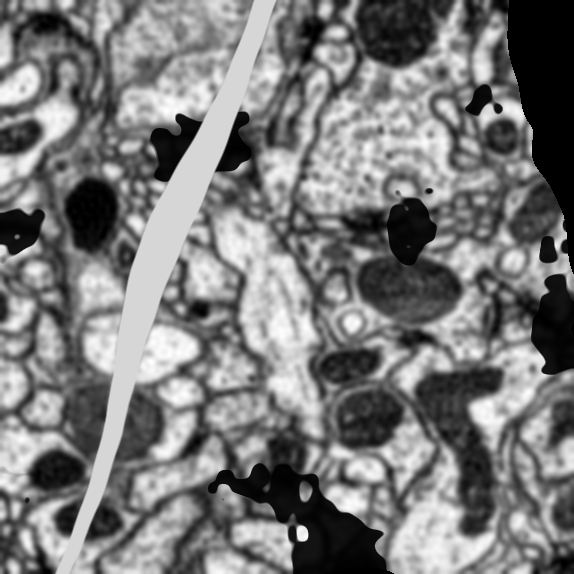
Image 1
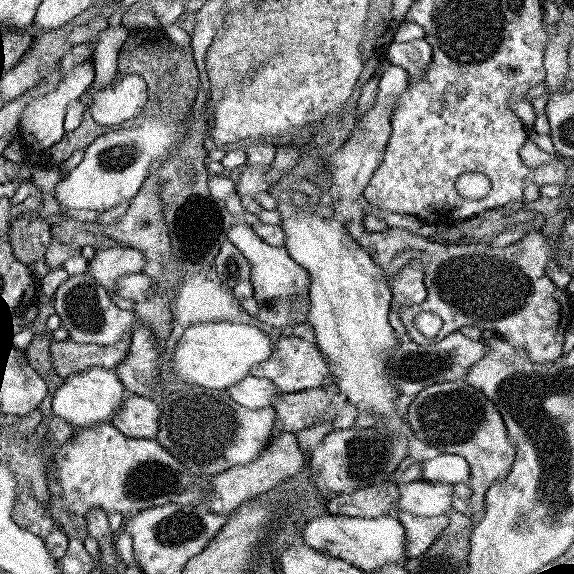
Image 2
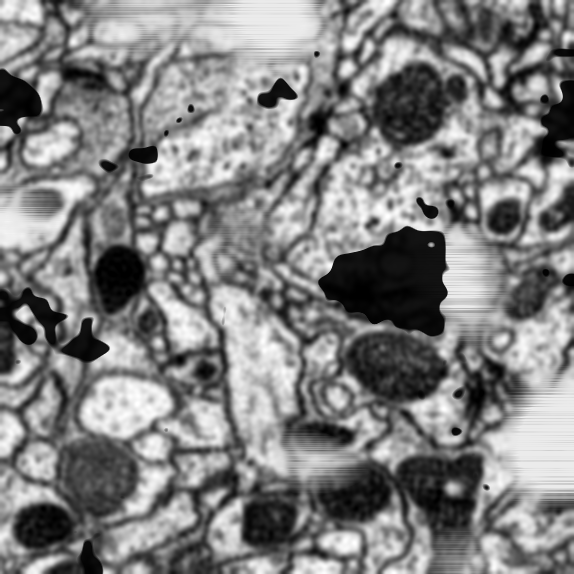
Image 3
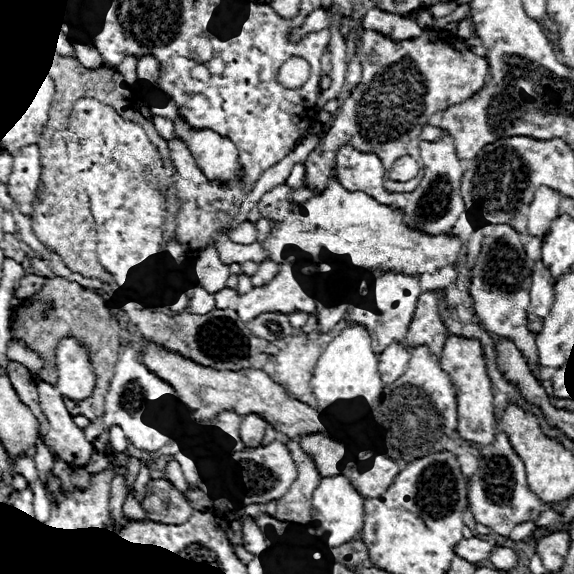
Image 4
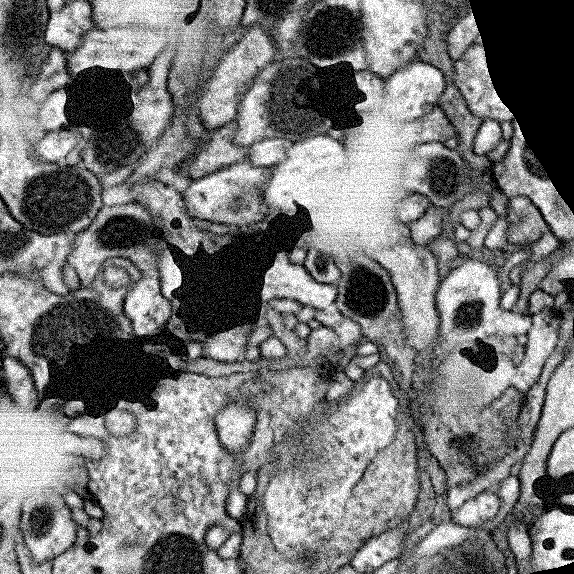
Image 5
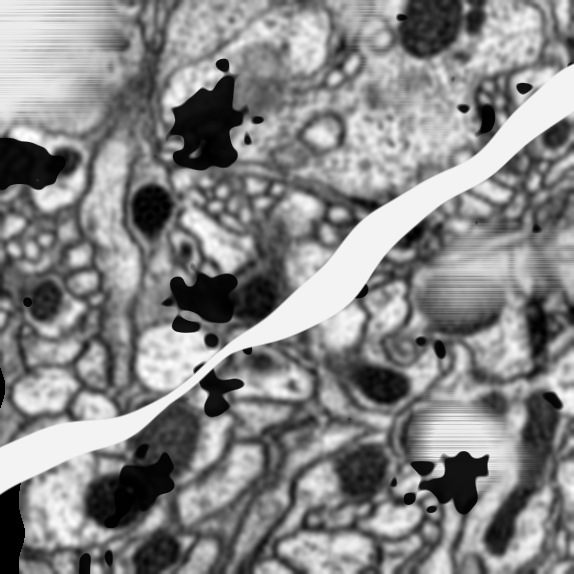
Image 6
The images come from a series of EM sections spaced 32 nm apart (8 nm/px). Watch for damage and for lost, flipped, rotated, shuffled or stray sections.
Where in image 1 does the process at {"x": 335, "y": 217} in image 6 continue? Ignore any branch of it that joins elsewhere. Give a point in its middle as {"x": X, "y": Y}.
{"x": 301, "y": 223}

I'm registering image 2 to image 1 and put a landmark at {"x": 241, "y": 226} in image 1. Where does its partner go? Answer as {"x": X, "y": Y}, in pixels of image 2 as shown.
{"x": 312, "y": 225}

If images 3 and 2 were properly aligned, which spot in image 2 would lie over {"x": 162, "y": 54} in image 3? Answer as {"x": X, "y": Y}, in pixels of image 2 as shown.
{"x": 220, "y": 0}

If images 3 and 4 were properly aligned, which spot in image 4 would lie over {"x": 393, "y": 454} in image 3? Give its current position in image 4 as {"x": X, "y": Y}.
{"x": 474, "y": 131}

